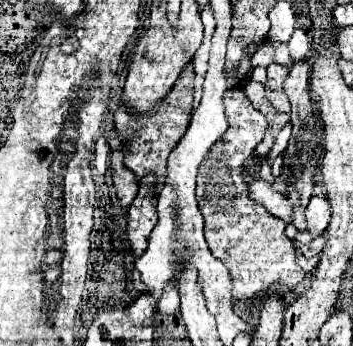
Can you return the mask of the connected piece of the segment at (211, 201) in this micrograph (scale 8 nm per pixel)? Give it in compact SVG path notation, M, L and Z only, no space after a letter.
M241 88L225 92L225 114L229 130L221 142L213 146L197 176L197 202L205 218L205 238L209 250L219 258L231 274L233 298L247 300L261 290L281 286L281 290L297 288L305 272L295 264L295 246L285 236L285 222L269 214L261 204L247 198L247 186L241 178L241 168L253 156L255 146L267 132L265 116L253 108Z

